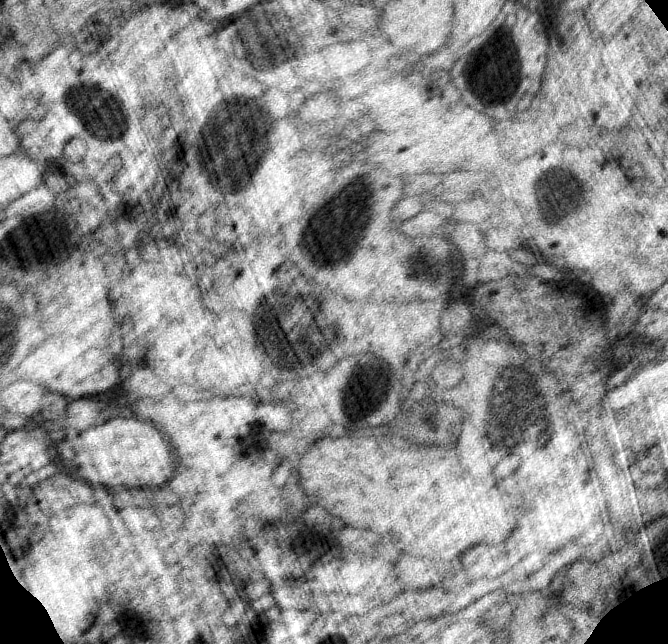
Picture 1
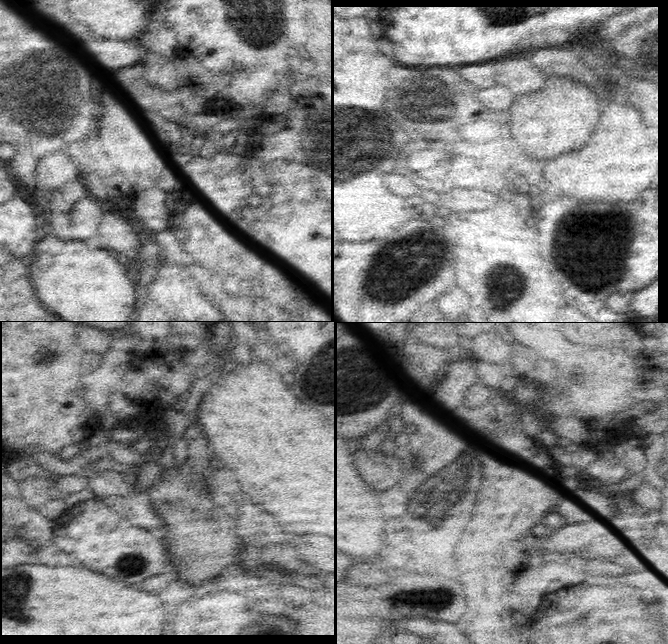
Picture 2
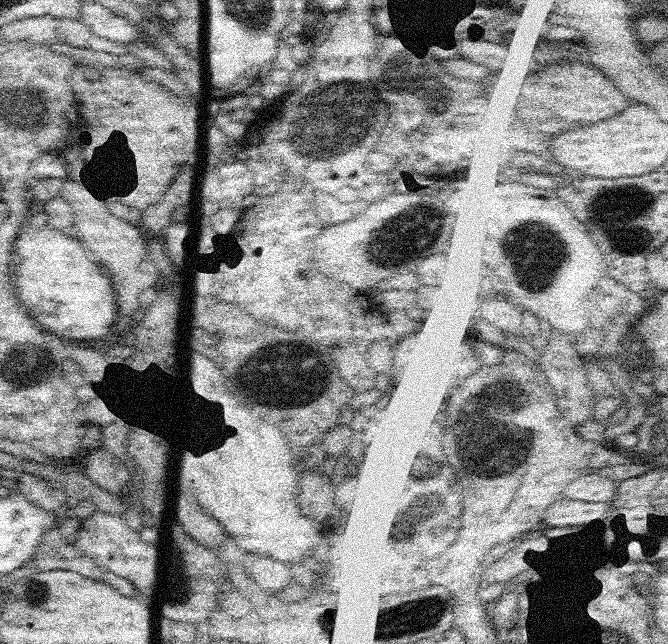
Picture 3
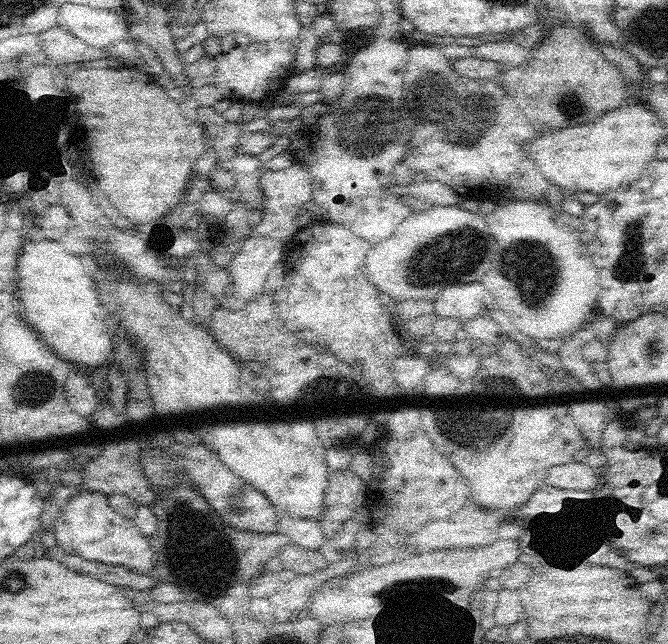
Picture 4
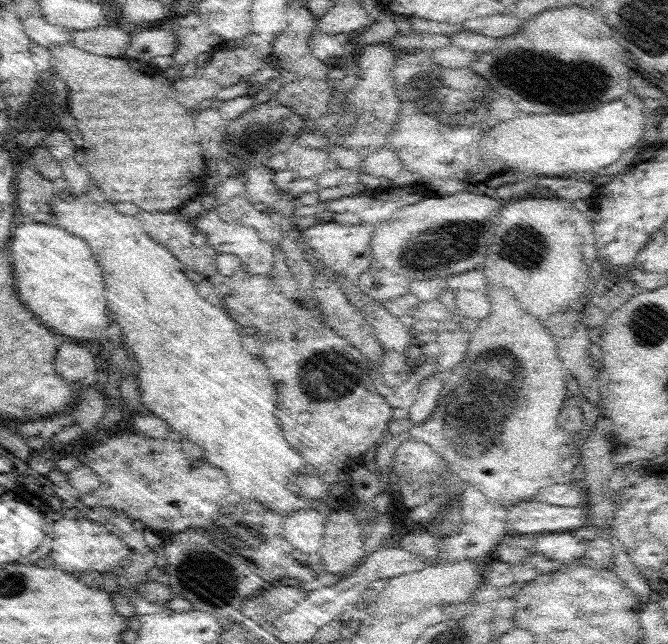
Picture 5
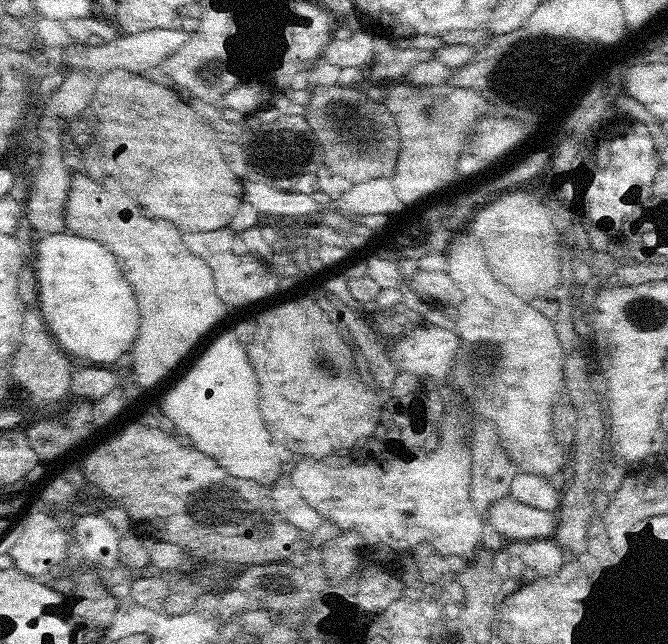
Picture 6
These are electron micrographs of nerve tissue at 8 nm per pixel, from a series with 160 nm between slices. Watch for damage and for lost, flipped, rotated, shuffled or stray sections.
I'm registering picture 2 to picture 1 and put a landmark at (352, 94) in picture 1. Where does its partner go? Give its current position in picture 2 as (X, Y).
(459, 170)

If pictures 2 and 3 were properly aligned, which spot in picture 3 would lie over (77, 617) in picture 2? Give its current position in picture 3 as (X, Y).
(102, 625)

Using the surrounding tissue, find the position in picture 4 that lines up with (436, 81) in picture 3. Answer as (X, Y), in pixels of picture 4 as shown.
(476, 89)

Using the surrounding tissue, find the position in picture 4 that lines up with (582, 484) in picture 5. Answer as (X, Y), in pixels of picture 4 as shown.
(580, 465)

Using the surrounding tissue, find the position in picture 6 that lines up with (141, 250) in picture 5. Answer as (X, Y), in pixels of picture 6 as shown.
(172, 273)

